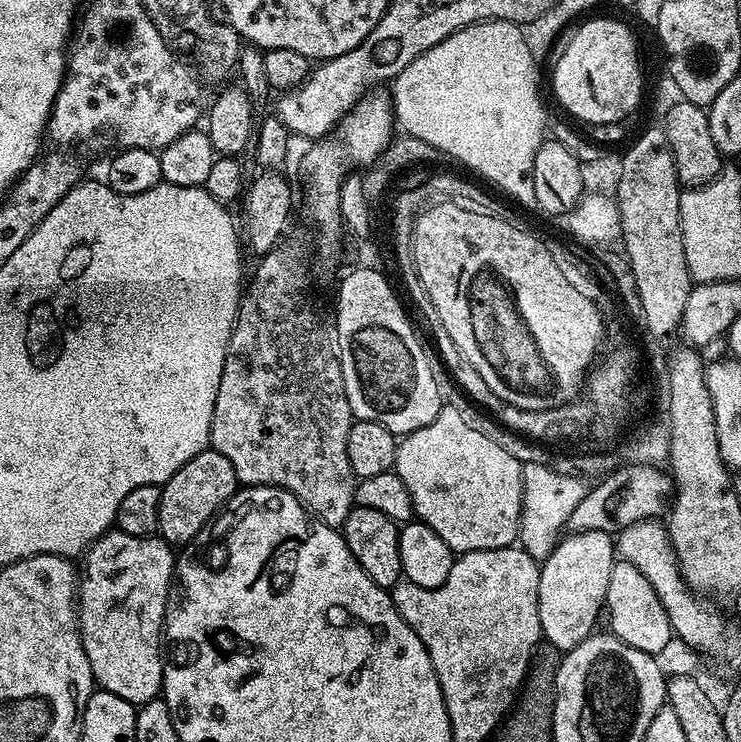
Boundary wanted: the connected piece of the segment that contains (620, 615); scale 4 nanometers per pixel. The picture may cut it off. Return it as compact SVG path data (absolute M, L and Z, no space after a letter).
M617 559L610 570L610 586L606 590L606 620L611 635L616 636L626 646L634 646L634 650L642 650L646 654L659 657L660 652L668 648L668 643L674 640L672 623L662 606L658 602L658 594L654 594L654 586L646 582L642 570L630 566L630 562Z

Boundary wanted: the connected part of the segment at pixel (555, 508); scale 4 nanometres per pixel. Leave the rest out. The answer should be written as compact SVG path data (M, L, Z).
M526 464L522 470L522 514L520 515L519 547L542 562L556 549L570 514L582 502L586 484L579 475L568 475L548 469L545 465Z

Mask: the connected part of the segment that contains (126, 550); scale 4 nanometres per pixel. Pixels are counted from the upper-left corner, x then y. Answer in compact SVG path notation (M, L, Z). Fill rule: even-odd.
M109 530L98 537L86 553L88 569L78 576L78 623L80 641L90 662L92 679L103 691L118 694L137 706L157 699L164 687L162 633L168 593L172 591L177 553L159 535L135 536Z

